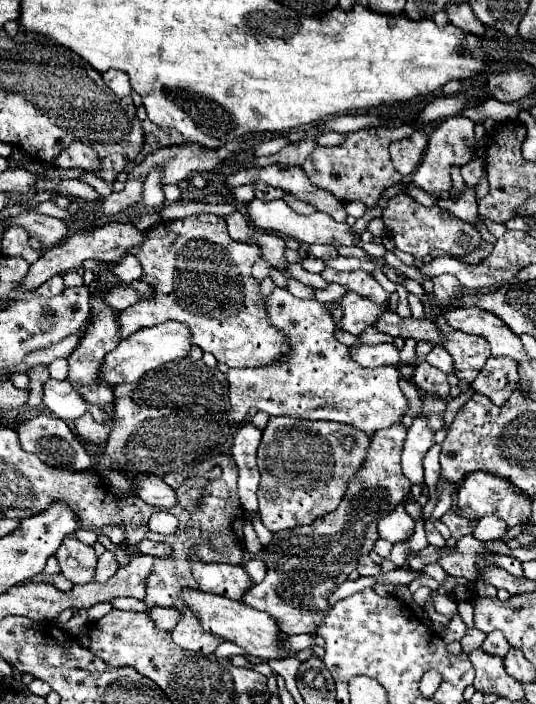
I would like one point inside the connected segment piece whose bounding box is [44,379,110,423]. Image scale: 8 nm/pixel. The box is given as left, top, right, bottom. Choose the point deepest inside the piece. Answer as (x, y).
(60, 397)

